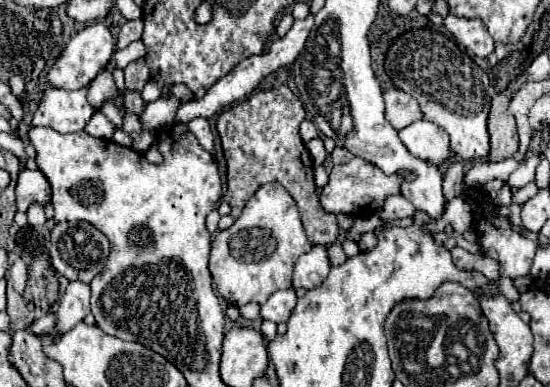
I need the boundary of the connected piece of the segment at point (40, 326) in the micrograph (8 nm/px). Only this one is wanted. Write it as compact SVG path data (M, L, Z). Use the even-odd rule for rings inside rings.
M47 314L47 316L43 316L43 318L37 318L37 320L29 326L29 330L31 330L33 334L37 334L37 336L45 336L45 334L51 334L53 326L55 326L55 314Z

